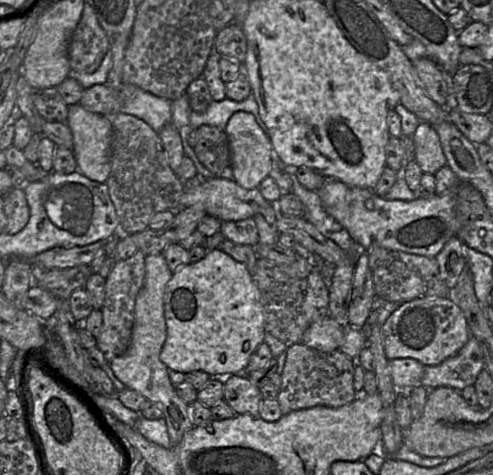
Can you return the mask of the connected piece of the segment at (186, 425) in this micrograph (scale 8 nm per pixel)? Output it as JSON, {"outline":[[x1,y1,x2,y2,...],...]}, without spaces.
{"outline":[[162,253,150,254,145,257,145,279,139,291,134,308,134,326,130,344,126,352,114,358,109,365,126,388,143,395,147,400,158,403,166,420,168,434,172,446,179,444,185,432,192,429,193,423,189,414,189,404,186,404,176,393,167,366,161,362,160,353,167,337,164,316,166,286,172,278,170,270]]}

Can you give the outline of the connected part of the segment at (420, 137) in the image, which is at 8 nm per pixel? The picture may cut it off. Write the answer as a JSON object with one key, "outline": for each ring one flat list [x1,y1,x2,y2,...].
{"outline":[[421,121,415,130,413,140,415,160,423,173,434,175,447,164,440,137,431,124]]}

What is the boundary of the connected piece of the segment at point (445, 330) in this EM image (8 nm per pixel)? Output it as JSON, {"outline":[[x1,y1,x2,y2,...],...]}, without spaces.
{"outline":[[429,296,401,304,381,326,388,360,413,358,424,366,438,365,455,355,471,333,463,311,448,297]]}

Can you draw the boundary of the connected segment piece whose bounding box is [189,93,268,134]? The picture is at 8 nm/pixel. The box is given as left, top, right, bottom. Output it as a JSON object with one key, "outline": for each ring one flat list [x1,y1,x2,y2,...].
{"outline":[[252,93,245,100,239,102,227,97,221,101,213,100,203,113,191,111,189,117,190,125,193,129,197,129,201,125,210,125,225,130,229,119,238,111,246,111,253,114,261,129,268,134,268,129,260,117,259,107]]}

